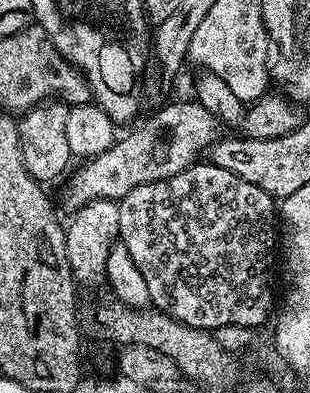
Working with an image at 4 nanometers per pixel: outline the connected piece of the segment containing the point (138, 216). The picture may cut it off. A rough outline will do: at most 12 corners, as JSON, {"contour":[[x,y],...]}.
{"contour":[[208,160],[119,199],[148,301],[274,310],[278,206]]}

